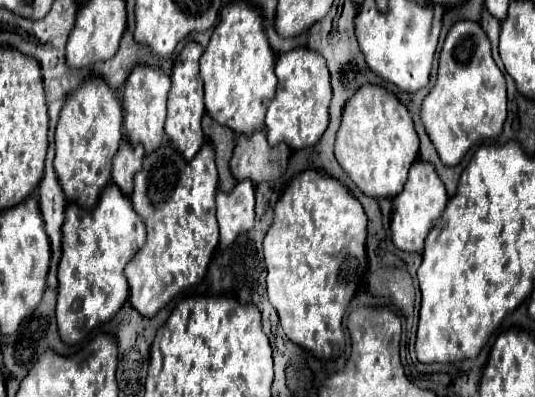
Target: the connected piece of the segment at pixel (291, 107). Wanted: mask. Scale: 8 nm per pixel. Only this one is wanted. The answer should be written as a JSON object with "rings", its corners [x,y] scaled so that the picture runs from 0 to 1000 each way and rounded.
{"rings":[[[559,118],[518,144],[514,189],[521,199],[518,234],[499,264],[495,295],[503,365],[533,355],[544,375],[585,370],[611,325],[611,275],[619,254],[615,179],[607,149],[596,134],[585,134],[585,123]]]}

